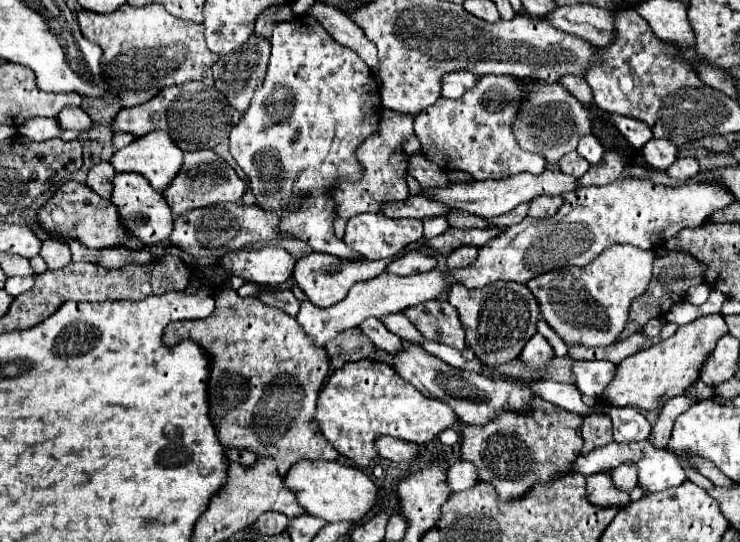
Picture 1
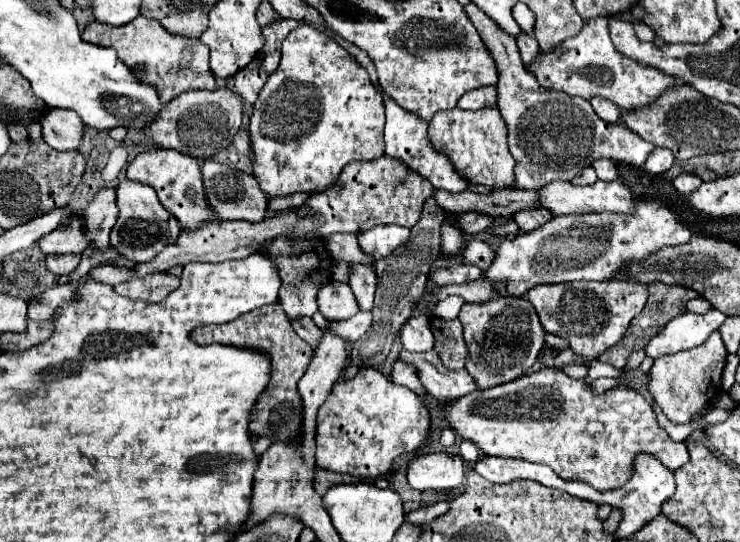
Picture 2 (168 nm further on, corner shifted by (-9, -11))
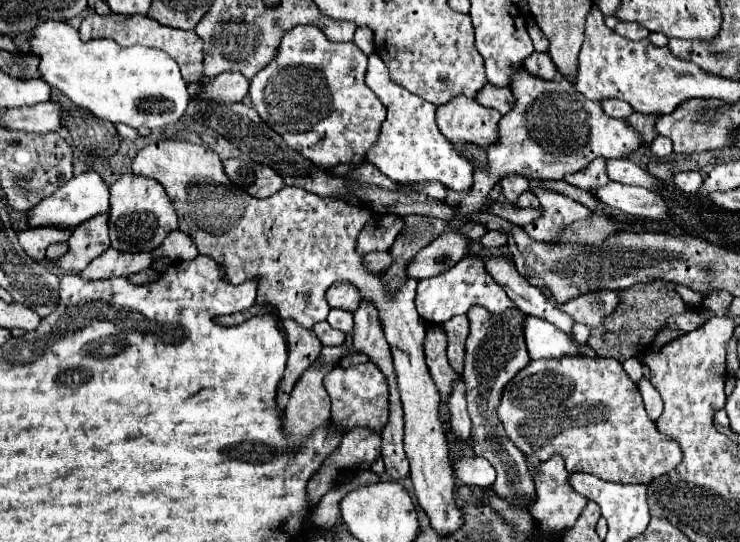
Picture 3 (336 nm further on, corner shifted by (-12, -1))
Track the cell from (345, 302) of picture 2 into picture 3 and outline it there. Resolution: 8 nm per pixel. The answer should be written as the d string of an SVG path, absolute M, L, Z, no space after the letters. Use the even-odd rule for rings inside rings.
M334 284L328 292L326 292L326 300L328 300L328 306L330 308L342 308L342 310L348 310L348 312L356 312L362 298L360 298L360 292L354 288L354 286L348 286L348 284Z

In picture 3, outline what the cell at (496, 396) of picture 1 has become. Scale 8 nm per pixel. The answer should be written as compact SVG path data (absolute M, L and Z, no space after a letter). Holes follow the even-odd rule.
M564 356L532 360L504 388L502 402L498 406L498 418L504 424L510 440L528 458L548 460L558 452L562 454L570 472L588 472L610 482L646 484L670 472L682 460L680 446L656 430L656 424L644 410L640 390L622 370L622 364L616 358Z

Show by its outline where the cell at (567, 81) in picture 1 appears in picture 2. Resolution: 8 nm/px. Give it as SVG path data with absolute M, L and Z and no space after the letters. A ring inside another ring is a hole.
M595 96L595 98L591 100L591 106L593 106L593 110L597 112L597 116L599 116L601 120L605 120L605 122L617 122L617 120L619 120L619 112L621 112L621 110L619 110L613 102Z

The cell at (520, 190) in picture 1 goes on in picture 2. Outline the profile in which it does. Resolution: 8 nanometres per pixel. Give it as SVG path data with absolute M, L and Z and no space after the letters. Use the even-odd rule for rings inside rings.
M555 180L539 190L537 202L555 216L589 214L589 212L615 212L615 214L631 214L633 212L633 196L619 180L611 180L611 182L597 180L595 184L589 184L589 186L575 186L571 182Z

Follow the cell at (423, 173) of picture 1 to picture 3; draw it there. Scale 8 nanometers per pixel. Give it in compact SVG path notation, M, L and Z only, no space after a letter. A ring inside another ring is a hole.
M540 186L534 188L534 194L538 196L544 213L533 222L523 227L532 240L540 242L560 242L562 232L572 226L578 220L588 220L592 212L574 202L572 198L566 198L564 194L554 194L548 190L542 190Z

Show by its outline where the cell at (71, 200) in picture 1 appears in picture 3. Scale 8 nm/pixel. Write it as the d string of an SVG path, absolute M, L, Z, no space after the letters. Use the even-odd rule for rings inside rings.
M38 226L38 228L28 228L18 234L18 242L24 248L24 252L32 260L42 260L44 252L50 244L56 242L66 242L70 238L70 232L58 230L54 226Z

